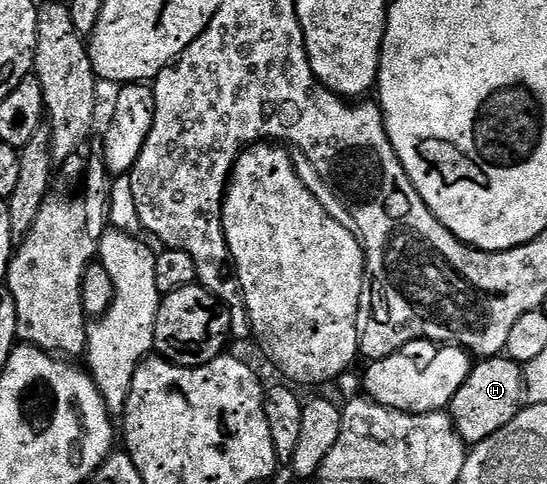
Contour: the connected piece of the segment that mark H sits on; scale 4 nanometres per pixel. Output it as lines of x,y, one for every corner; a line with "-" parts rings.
501,354
473,363
466,382
462,382
458,394
454,394
446,411
465,445
475,446
498,434
498,430
514,419
525,404
524,368
508,355

